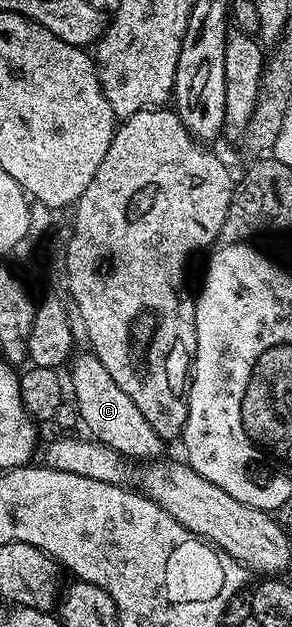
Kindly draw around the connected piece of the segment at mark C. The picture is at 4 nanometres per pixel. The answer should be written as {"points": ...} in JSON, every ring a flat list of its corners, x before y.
{"points":[[94,354,87,356,76,355,70,361,71,384,69,380,69,392,75,395,75,404,79,407,79,416,83,419,83,424,88,428,90,435,96,440,105,442,105,446,113,446,121,455,130,458,132,461,143,460,142,462,151,462,159,456,165,448,165,442,145,422,145,414,133,406,133,398,113,382,109,370,101,366,101,362]]}

